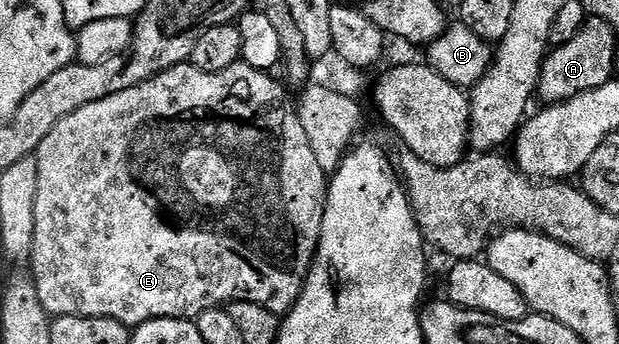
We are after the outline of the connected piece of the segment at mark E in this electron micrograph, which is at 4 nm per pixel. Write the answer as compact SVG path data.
M242 60L225 68L225 72L212 74L190 64L174 66L145 80L145 84L137 84L137 88L125 88L117 96L105 96L105 100L77 108L41 140L33 155L37 160L37 200L33 204L35 231L29 274L48 315L112 318L134 328L154 318L194 320L201 312L218 310L228 302L261 304L261 308L269 308L269 312L280 316L286 316L295 307L319 247L329 174L313 156L296 109L287 103L284 83L274 82L271 77L268 71L246 66Z

